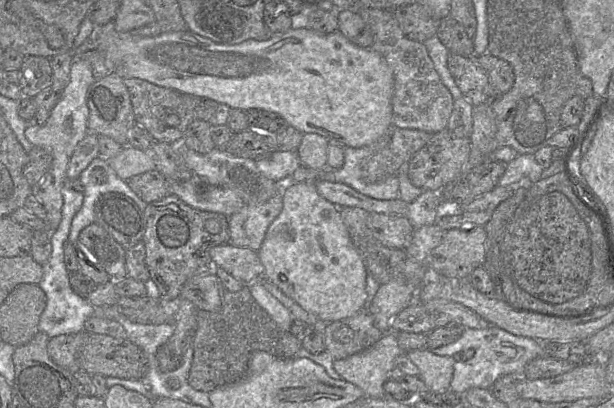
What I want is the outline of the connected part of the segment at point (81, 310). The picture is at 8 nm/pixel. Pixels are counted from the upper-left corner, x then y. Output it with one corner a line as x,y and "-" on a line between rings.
67,181
62,188
62,196
62,220
58,229
50,235
51,255
48,261
43,264
43,276
37,284
46,295
46,307
39,320
39,331
44,332
49,338
80,334
84,331
85,321
93,316
95,311
95,307
87,299
81,298
72,290
69,284
69,272
64,263
64,244
68,241
72,220
83,204
84,193
71,188

